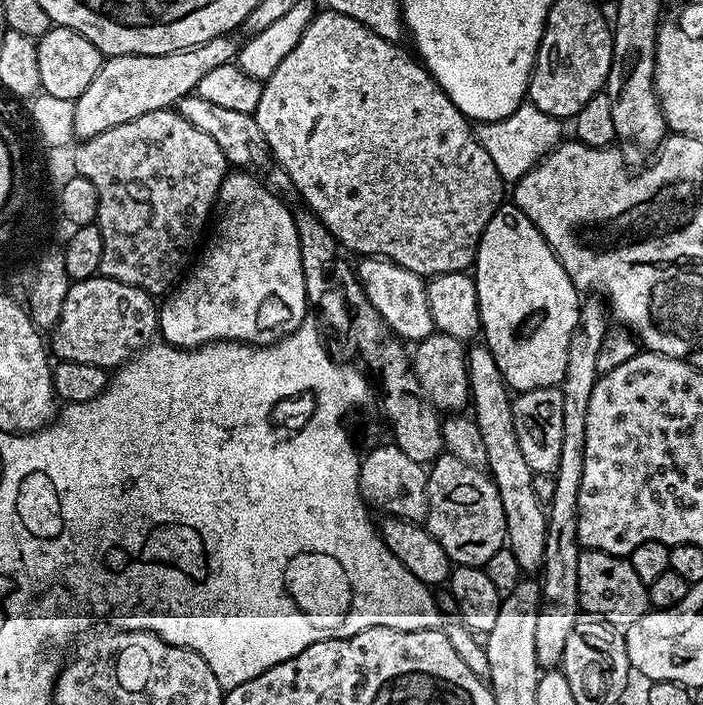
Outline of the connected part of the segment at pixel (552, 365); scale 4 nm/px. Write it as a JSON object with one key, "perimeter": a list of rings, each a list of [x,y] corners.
{"perimeter":[[[515,203],[501,204],[490,222],[486,222],[486,230],[482,230],[476,247],[474,279],[482,340],[494,354],[494,362],[498,362],[498,370],[509,389],[521,393],[563,385],[570,338],[580,321],[582,296],[546,238],[542,238],[538,226]]]}

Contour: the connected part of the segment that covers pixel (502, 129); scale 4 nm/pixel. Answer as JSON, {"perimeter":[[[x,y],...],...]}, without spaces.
{"perimeter":[[[525,102],[501,120],[484,122],[479,125],[478,139],[481,146],[490,154],[490,162],[506,182],[521,180],[535,164],[539,164],[557,144],[561,143],[561,121],[555,116],[538,110],[531,102]]]}

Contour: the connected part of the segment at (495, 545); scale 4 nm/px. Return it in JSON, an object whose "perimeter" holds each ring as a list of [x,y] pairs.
{"perimeter":[[[441,454],[432,461],[427,469],[427,508],[424,526],[434,539],[439,542],[455,565],[474,565],[483,567],[496,552],[505,547],[507,532],[505,530],[505,511],[502,509],[501,495],[493,483],[491,475],[485,469],[468,466],[462,458]]]}

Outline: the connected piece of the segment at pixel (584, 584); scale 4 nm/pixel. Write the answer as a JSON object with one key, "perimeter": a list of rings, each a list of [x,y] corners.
{"perimeter":[[[581,551],[578,558],[579,607],[589,617],[607,620],[609,624],[627,626],[649,611],[648,585],[638,578],[628,558],[605,552]]]}

